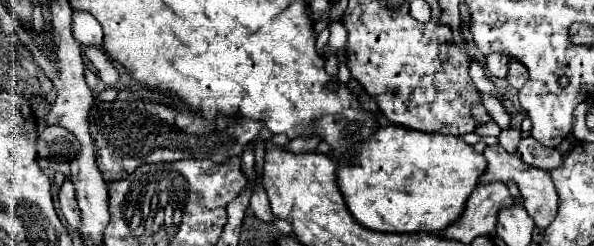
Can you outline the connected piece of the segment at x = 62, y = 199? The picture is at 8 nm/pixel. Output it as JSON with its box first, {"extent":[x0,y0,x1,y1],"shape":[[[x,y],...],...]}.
{"extent":[58,179,78,229],"shape":[[[66,179],[60,185],[58,191],[58,203],[60,203],[60,211],[66,217],[68,225],[72,225],[74,229],[78,229],[78,203],[76,203],[76,195],[74,195],[74,185],[70,179]]]}

